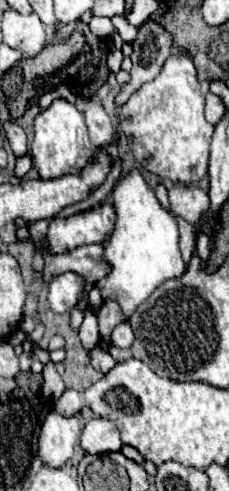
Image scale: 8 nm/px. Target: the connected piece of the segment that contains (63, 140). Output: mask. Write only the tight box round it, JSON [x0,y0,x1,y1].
[31,99,95,179]

